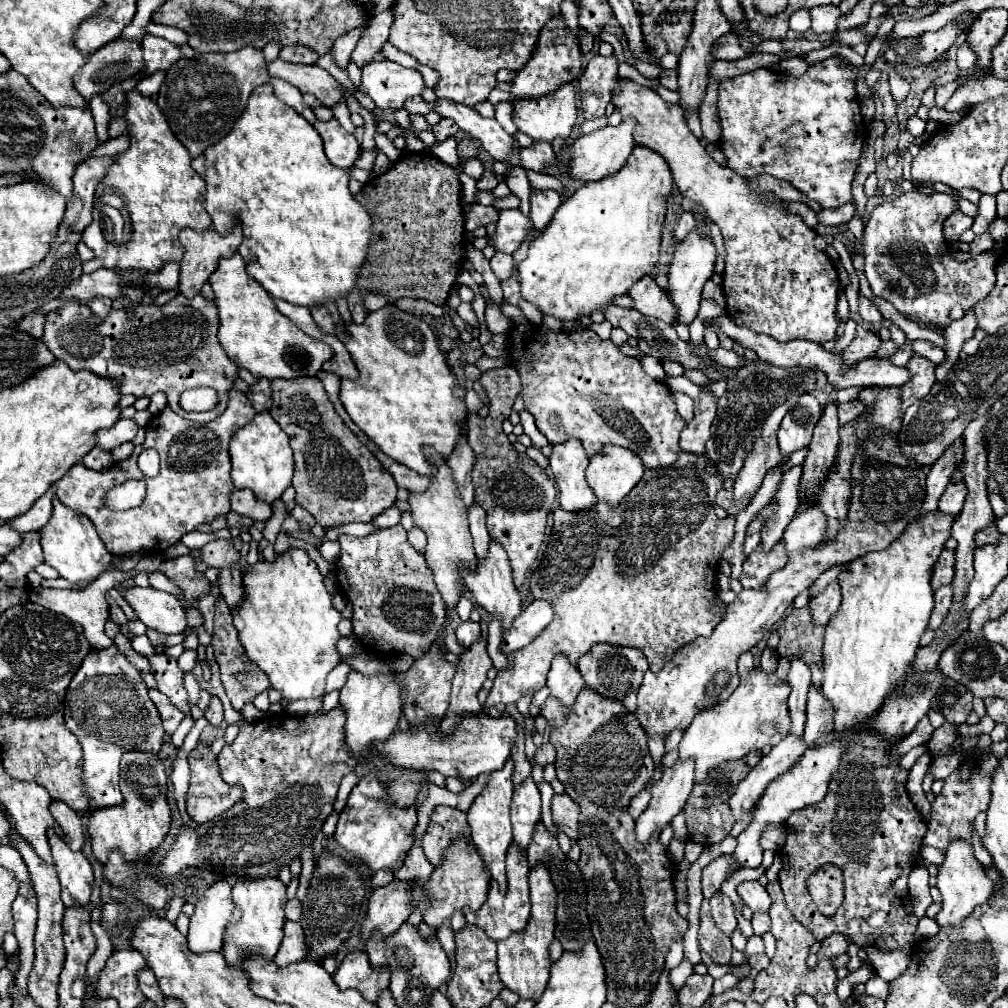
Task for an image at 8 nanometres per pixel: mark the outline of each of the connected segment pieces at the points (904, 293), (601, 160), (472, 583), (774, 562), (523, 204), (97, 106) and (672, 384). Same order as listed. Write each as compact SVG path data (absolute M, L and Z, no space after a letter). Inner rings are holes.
M916 189L910 193L902 193L898 199L884 203L874 209L866 229L864 229L864 247L866 247L866 259L864 259L864 273L868 277L868 283L874 291L874 295L890 301L900 313L914 315L930 323L948 325L948 313L952 305L960 303L964 311L968 311L972 305L982 301L990 289L996 283L996 253L982 253L980 257L972 261L956 261L948 253L948 243L942 235L942 223L944 219L956 211L956 201L950 193L932 193L924 195Z
M634 119L622 121L618 127L604 127L600 131L594 131L590 135L578 137L570 147L570 159L564 165L564 173L568 173L576 181L600 181L612 173L616 173L636 147L636 141L632 137L636 127Z
M490 539L490 545L488 545L488 557L484 557L484 561L476 559L476 569L470 571L470 569L464 569L464 585L466 589L474 595L476 603L492 615L494 619L500 619L502 621L502 627L504 631L512 625L512 621L520 615L522 611L522 603L520 603L520 593L516 591L514 587L514 581L512 581L512 571L510 571L510 563L508 563L508 555L506 551L502 549L502 545L494 539Z
M778 541L770 551L764 551L762 545L758 545L756 551L752 551L750 557L744 561L744 571L740 575L740 583L744 589L762 589L764 581L776 571L786 565L786 549L784 541Z
M512 167L510 171L508 171L508 187L510 187L510 191L520 199L520 211L524 213L524 215L528 215L530 213L530 193L531 188L526 174L518 174L518 167Z
M100 95L92 97L92 101L90 101L90 111L92 111L94 121L96 121L96 133L98 133L100 143L102 143L102 141L108 141L108 123L110 123L110 113L108 113L108 105L102 103Z
M670 377L668 379L668 387L672 389L672 391L682 391L682 393L686 393L688 397L696 397L698 393L700 393L700 387L698 385L694 385L688 377Z

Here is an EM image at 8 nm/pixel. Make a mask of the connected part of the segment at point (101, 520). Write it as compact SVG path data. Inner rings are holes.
M230 389L226 411L210 423L194 423L176 415L166 407L160 415L154 415L146 425L146 441L134 449L134 453L114 463L106 471L92 471L84 463L76 463L54 487L58 499L76 513L86 515L108 551L116 557L124 557L138 549L154 551L156 545L164 551L178 543L182 535L194 531L196 525L212 523L218 515L230 511L230 495L234 483L230 479L230 455L228 441L236 429L244 427L256 415L250 399L238 389ZM142 449L156 449L160 455L160 473L156 477L144 477L136 467L136 459ZM126 479L144 479L146 499L140 507L122 513L110 513L102 499L106 491Z

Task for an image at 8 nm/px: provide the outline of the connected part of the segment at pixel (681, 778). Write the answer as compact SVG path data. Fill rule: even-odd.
M676 761L664 769L662 779L650 789L652 801L648 809L636 819L636 837L646 843L656 829L664 829L674 815L678 815L694 787L694 765L692 761Z

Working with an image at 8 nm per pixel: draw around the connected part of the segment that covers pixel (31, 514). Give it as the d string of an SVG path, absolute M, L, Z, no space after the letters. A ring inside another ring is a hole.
M54 487L48 489L48 493L44 493L44 497L40 497L32 509L28 509L28 513L22 513L20 517L16 517L16 521L12 521L12 529L16 529L18 533L28 533L28 531L38 531L42 529L52 513L52 497L54 497Z

